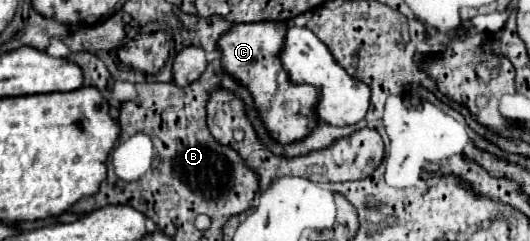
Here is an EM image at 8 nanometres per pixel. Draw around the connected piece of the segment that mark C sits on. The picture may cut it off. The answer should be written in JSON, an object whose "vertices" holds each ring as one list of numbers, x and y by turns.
{"vertices":[[257,21,257,23,235,23,217,41,217,51,221,55,221,65,237,83,249,89,259,119,273,141,287,145,297,143,301,137,309,135,309,129,319,123,315,113,317,101,321,99,321,89,315,85,297,85,291,81,281,65,281,49,285,49,285,29,287,21]]}

